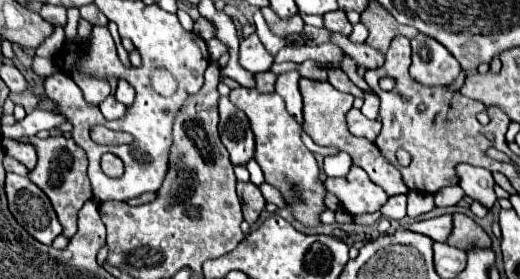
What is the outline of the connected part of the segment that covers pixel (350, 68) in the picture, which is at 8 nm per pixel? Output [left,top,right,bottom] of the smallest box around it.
[342,56,374,92]

